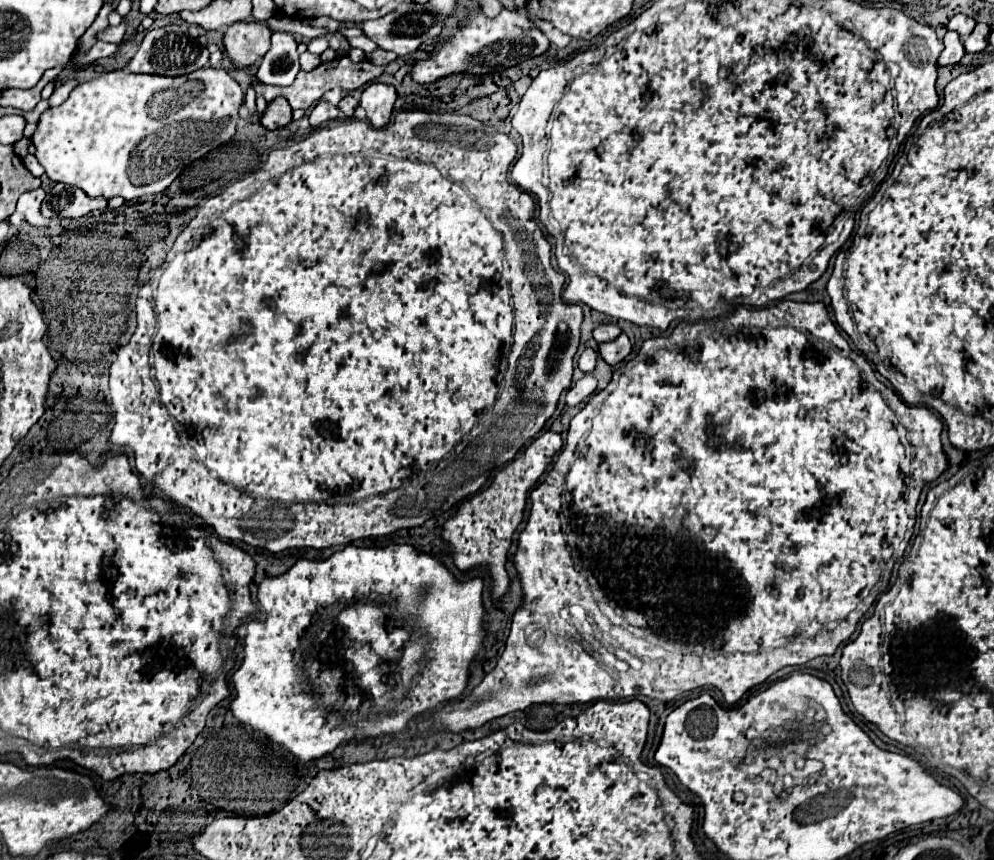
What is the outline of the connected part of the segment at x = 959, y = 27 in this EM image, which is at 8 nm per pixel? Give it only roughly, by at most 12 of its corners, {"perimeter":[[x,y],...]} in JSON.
{"perimeter":[[955,15],[947,29],[957,31],[963,41],[975,27],[975,19]]}

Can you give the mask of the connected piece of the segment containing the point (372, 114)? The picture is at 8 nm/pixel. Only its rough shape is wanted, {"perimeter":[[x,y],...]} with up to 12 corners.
{"perimeter":[[371,83],[361,107],[375,127],[391,119],[397,91],[393,85]]}

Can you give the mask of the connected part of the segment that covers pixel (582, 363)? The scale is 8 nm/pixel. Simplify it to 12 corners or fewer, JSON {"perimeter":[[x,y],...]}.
{"perimeter":[[585,349],[577,365],[583,373],[591,373],[597,365],[597,351]]}

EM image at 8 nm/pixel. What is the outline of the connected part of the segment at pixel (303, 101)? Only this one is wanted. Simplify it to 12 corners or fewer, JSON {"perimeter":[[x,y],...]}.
{"perimeter":[[349,55],[299,71],[289,87],[255,81],[269,103],[285,97],[293,109],[311,109],[325,91],[353,91],[381,77],[385,67]]}

